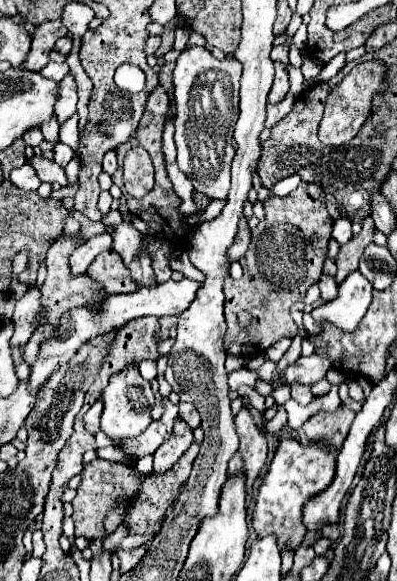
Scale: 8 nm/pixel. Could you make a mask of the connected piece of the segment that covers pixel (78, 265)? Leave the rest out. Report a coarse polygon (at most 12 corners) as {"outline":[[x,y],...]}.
{"outline":[[109,232],[91,238],[69,256],[71,276],[111,248]]}

